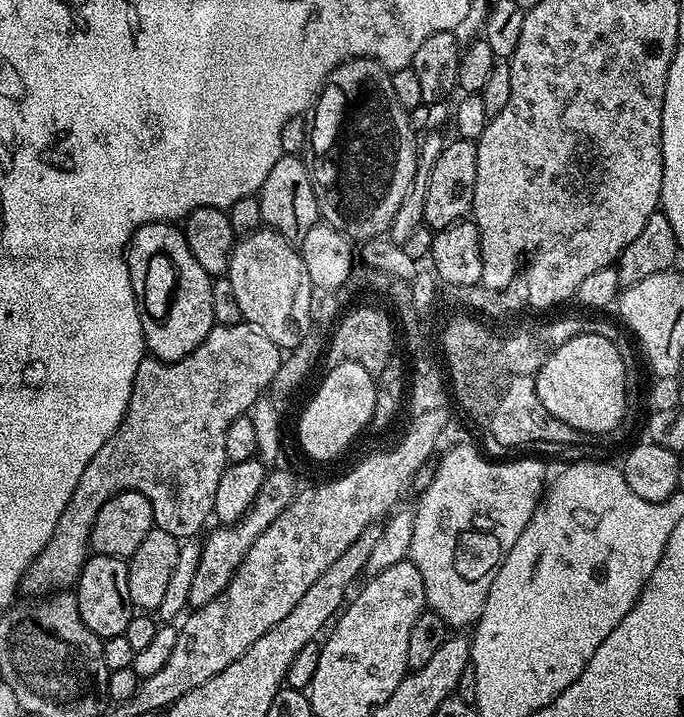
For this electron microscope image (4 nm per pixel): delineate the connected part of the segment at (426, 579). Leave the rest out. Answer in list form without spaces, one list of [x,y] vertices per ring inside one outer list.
[[[456,444],[444,457],[442,456],[439,457],[440,465],[435,465],[430,486],[419,493],[420,505],[414,508],[414,538],[410,538],[408,556],[412,564],[418,566],[418,574],[422,574],[422,586],[427,607],[442,617],[449,629],[464,630],[460,628],[466,627],[467,624],[468,627],[475,625],[476,621],[480,619],[486,602],[486,594],[490,590],[506,554],[510,554],[510,546],[514,546],[514,542],[518,542],[518,534],[522,534],[522,530],[526,530],[526,522],[530,522],[534,510],[540,505],[540,498],[546,491],[546,479],[544,480],[544,464],[540,460],[516,460],[513,464],[491,464],[472,444]]]

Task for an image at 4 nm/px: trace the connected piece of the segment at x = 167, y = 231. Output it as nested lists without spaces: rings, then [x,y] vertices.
[[[172,222],[142,226],[128,244],[126,263],[136,305],[140,307],[147,351],[165,362],[188,356],[210,334],[216,319],[212,305],[213,277],[190,254],[183,231]]]

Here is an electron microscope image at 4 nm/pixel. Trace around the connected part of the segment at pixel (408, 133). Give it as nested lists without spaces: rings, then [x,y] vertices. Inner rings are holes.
[[[354,56],[336,68],[344,74],[344,80],[354,76],[356,86],[372,82],[374,112],[360,114],[358,106],[342,106],[342,90],[325,83],[314,101],[312,120],[310,116],[310,175],[323,223],[334,226],[353,241],[367,241],[387,233],[398,206],[402,206],[402,198],[412,189],[418,136],[410,128],[406,109],[394,98],[387,68],[366,56]]]

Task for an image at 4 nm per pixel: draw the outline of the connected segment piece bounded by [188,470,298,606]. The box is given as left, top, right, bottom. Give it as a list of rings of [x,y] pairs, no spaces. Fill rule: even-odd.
[[[272,470],[265,475],[252,508],[240,519],[239,524],[216,526],[216,529],[202,540],[198,570],[194,570],[194,583],[190,586],[189,605],[199,606],[210,602],[228,585],[250,546],[254,546],[254,542],[266,530],[266,526],[270,526],[270,522],[274,522],[274,518],[278,518],[278,514],[282,514],[282,510],[290,506],[290,502],[296,497],[298,485],[295,478],[288,472],[276,471],[280,470]]]

